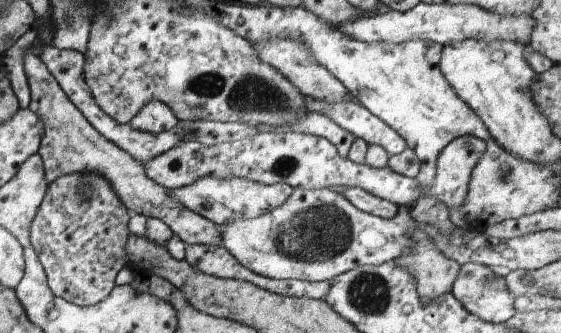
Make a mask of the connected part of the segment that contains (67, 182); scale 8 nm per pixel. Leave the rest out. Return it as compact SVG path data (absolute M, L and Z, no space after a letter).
M95 172L69 174L58 177L54 182L51 182L47 186L45 197L43 198L41 205L39 205L35 217L31 222L30 242L35 248L39 261L42 263L53 295L63 298L65 301L78 306L92 306L103 301L103 299L111 293L111 290L116 286L115 278L117 277L117 274L125 268L129 262L126 255L126 243L131 235L128 226L130 217L131 213L123 205L123 202L120 201L119 196L112 190L111 184L108 183L107 178L103 177L101 174L97 174Z

